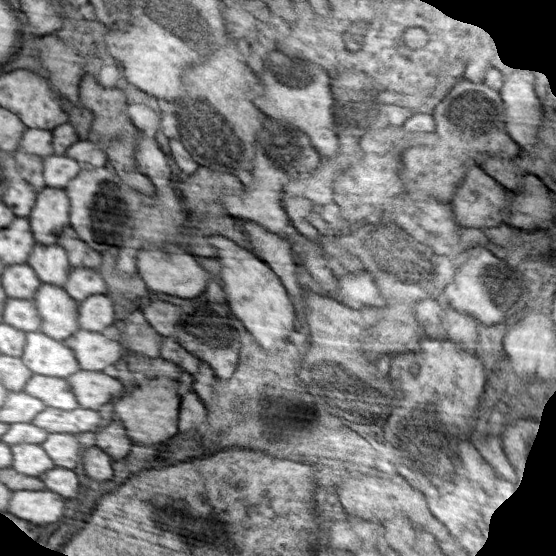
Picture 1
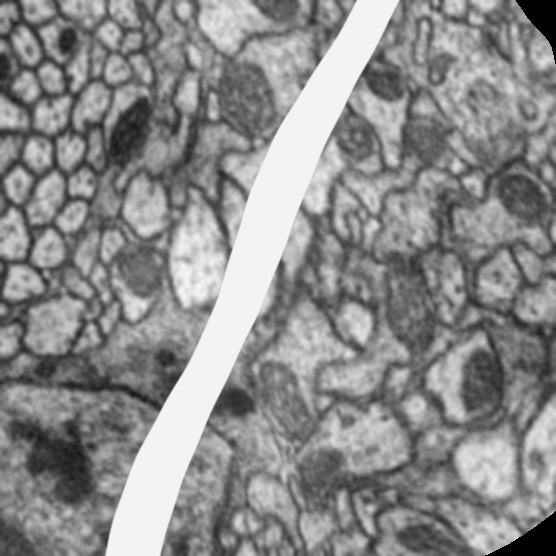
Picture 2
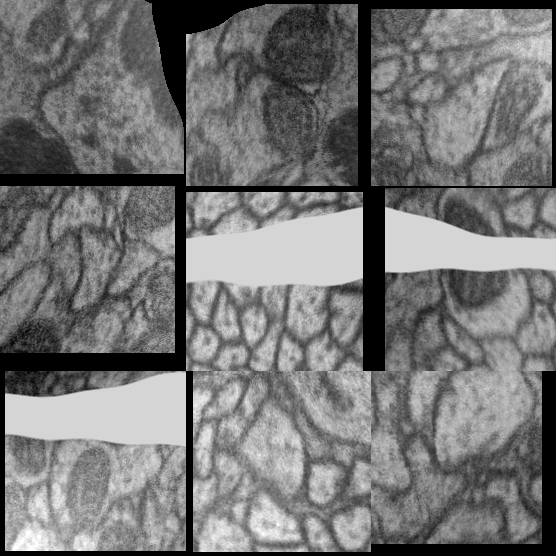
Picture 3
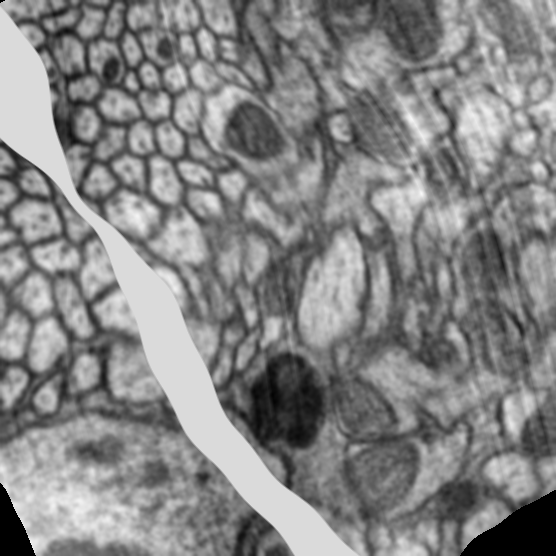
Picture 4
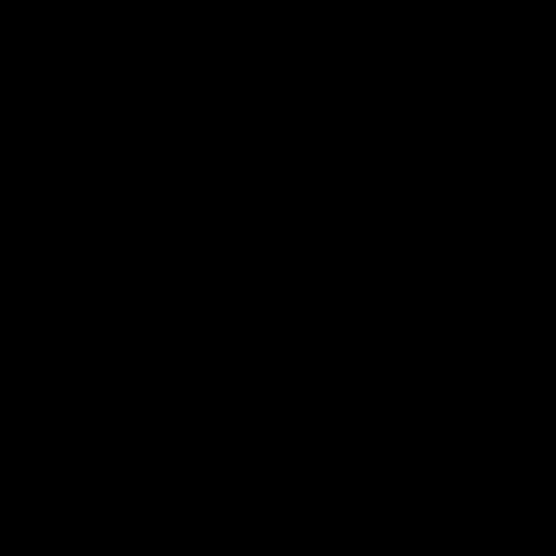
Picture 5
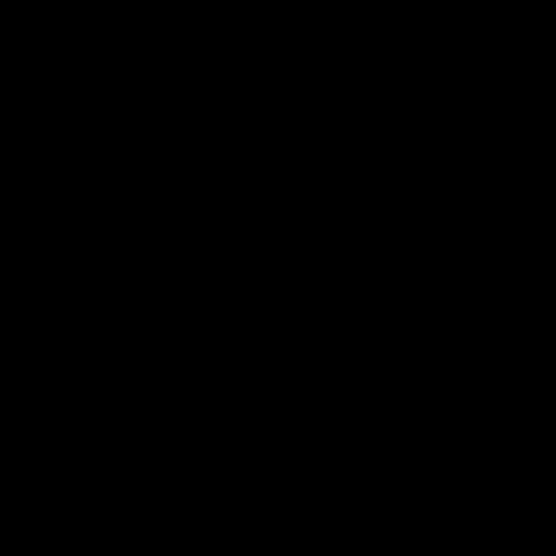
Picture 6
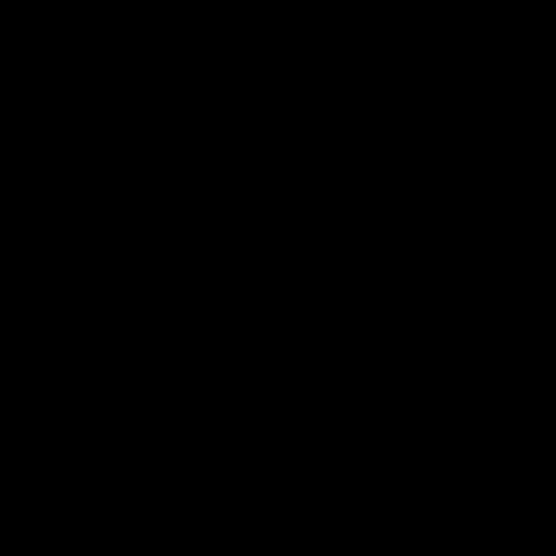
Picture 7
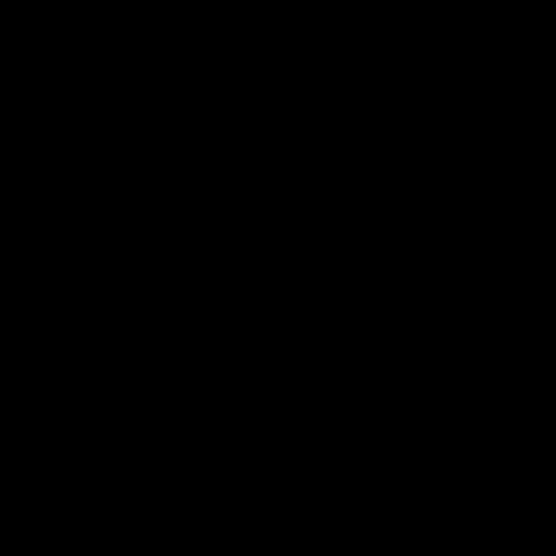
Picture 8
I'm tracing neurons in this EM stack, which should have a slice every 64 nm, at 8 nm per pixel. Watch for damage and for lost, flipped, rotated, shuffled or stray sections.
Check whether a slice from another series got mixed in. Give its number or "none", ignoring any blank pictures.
none

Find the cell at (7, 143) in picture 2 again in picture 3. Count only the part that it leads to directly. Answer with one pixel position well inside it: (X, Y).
(230, 356)

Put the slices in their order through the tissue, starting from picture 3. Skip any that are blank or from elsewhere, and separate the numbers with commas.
3, 4, 1, 2

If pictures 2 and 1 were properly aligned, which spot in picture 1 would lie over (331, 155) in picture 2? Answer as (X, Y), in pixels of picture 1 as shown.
(262, 170)

